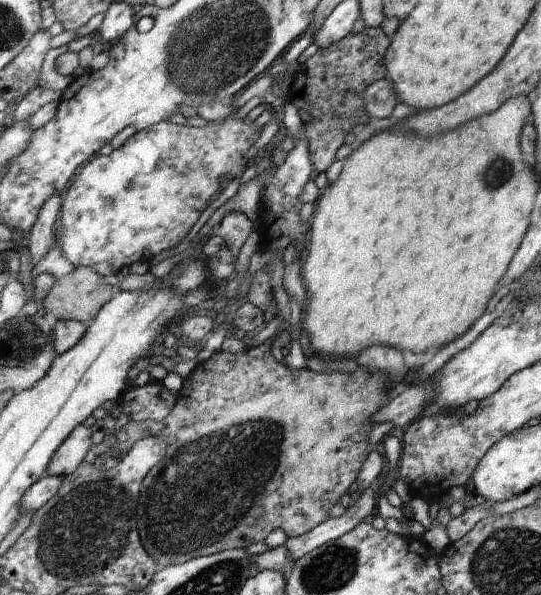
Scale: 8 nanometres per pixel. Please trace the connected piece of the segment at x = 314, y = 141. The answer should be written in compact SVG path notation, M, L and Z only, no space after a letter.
M364 26L358 33L350 32L336 43L318 48L285 83L286 100L294 104L301 118L316 171L324 172L335 160L334 153L343 144L344 135L356 125L368 123L363 93L370 83L387 77L384 56L390 42L380 26Z

